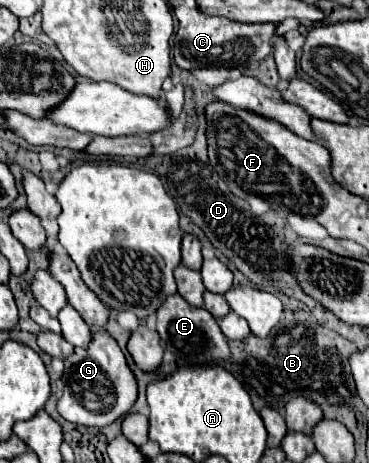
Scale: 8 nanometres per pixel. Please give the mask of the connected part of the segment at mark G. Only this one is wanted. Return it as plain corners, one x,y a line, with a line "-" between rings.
105,328
91,330
91,344
87,348
75,348
75,352
63,360
63,396
57,402
59,414
73,424
81,426
107,426
125,416
137,400
137,382
127,366
127,360

